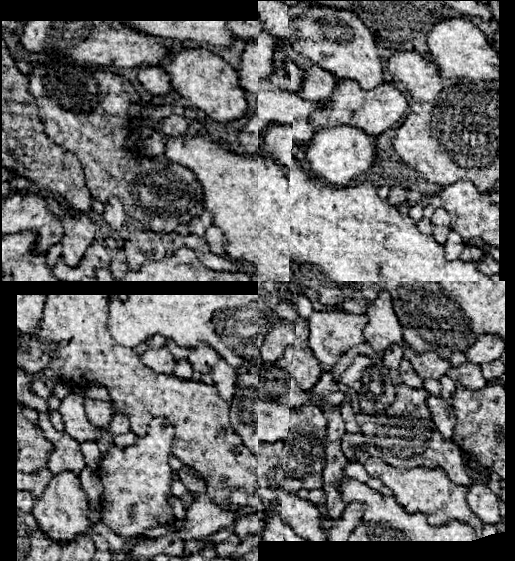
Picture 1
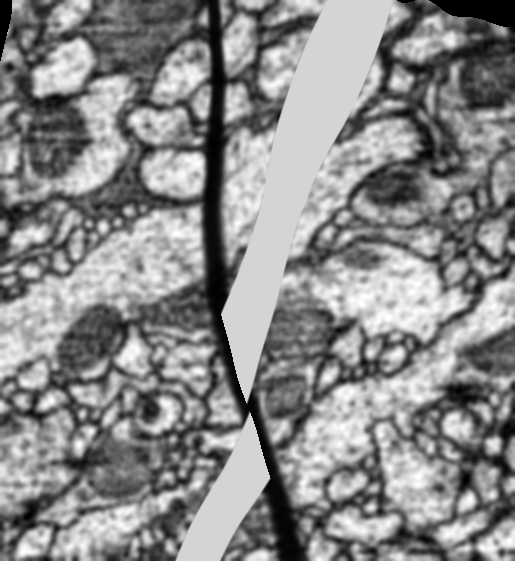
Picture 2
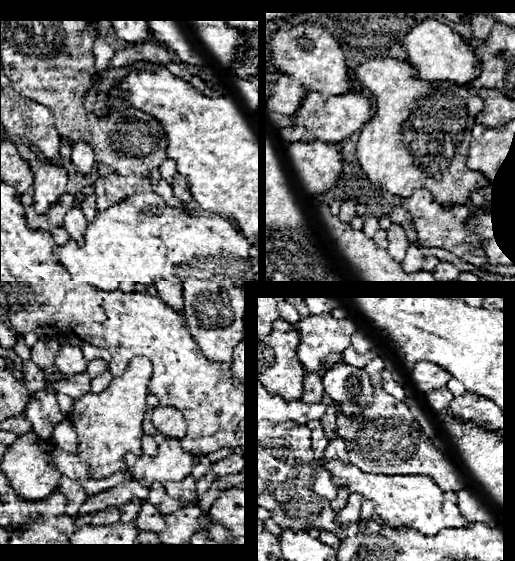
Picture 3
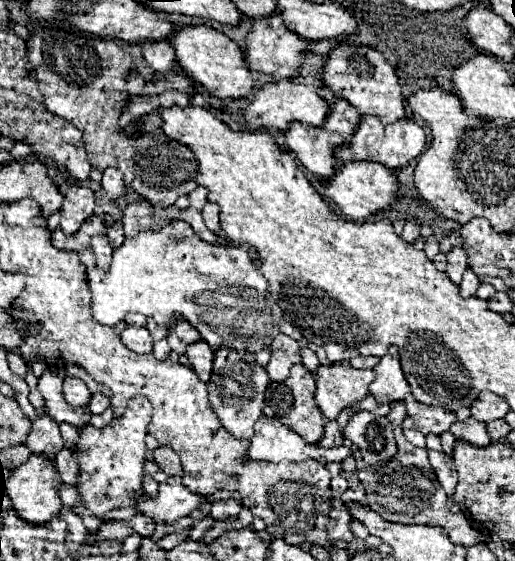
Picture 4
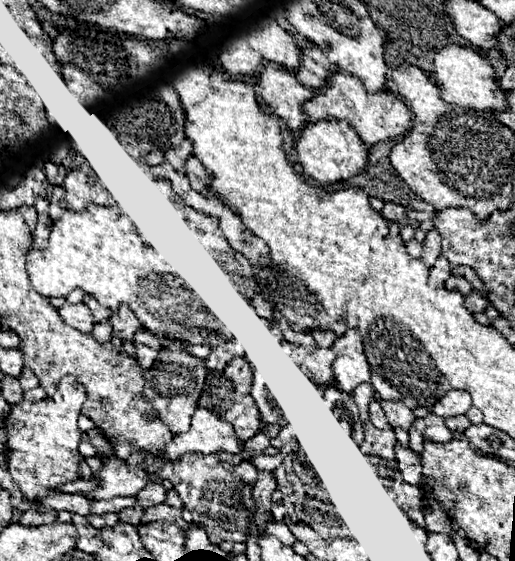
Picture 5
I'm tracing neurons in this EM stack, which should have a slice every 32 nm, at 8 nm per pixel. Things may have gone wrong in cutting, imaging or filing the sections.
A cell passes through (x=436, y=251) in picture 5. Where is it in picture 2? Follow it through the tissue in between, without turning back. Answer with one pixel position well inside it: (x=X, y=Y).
(x=75, y=247)

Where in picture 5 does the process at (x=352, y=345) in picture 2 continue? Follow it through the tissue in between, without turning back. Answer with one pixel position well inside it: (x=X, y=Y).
(x=125, y=322)

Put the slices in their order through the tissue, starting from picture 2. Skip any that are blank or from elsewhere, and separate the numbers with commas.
2, 3, 4, 1, 5

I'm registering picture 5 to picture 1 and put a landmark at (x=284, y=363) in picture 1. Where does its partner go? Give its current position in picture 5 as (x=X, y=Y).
(x=230, y=373)

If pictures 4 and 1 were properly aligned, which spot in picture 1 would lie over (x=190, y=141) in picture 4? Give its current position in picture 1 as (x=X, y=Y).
(x=190, y=166)

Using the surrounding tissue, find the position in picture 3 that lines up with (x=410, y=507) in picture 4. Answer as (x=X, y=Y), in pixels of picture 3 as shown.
(x=395, y=457)

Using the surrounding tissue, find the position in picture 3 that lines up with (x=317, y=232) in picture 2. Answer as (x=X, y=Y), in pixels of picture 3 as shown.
(x=185, y=184)

